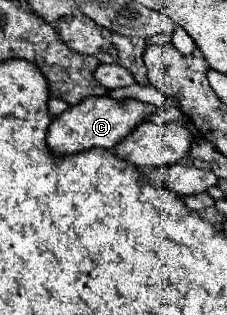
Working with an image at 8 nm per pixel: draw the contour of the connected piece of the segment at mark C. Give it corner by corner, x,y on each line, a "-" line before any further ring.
91,96
85,98
83,102
71,106
65,110
61,116
57,116
47,134
47,144
55,156
65,156
65,154
75,154
83,152
89,148
115,148
135,126
145,122
151,114
157,112
157,106
139,102
135,98
123,98
115,100
111,96

